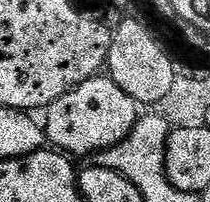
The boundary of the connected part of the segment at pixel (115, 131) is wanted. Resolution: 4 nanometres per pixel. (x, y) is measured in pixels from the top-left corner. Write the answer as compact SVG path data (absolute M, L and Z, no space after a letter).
M95 76L84 80L45 107L44 138L55 151L67 156L109 151L119 145L133 131L140 117L139 103L128 97L109 76Z

